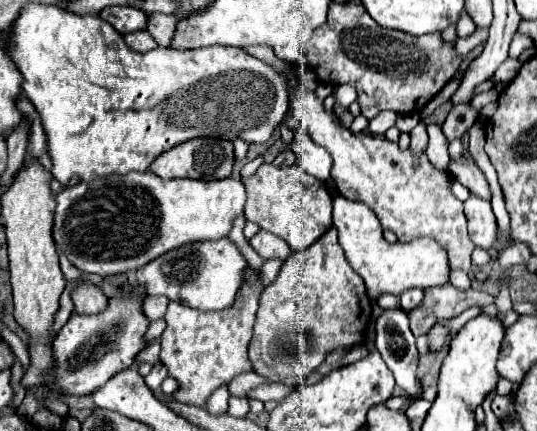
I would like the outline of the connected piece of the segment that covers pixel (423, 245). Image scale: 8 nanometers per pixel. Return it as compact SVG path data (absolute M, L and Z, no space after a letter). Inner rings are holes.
M334 196L332 206L332 224L338 230L338 242L346 252L350 266L364 278L366 290L372 302L382 294L400 296L408 288L432 288L448 282L450 266L446 250L434 238L422 236L410 242L386 242L382 236L382 226L374 212L356 200L346 200L344 196Z

